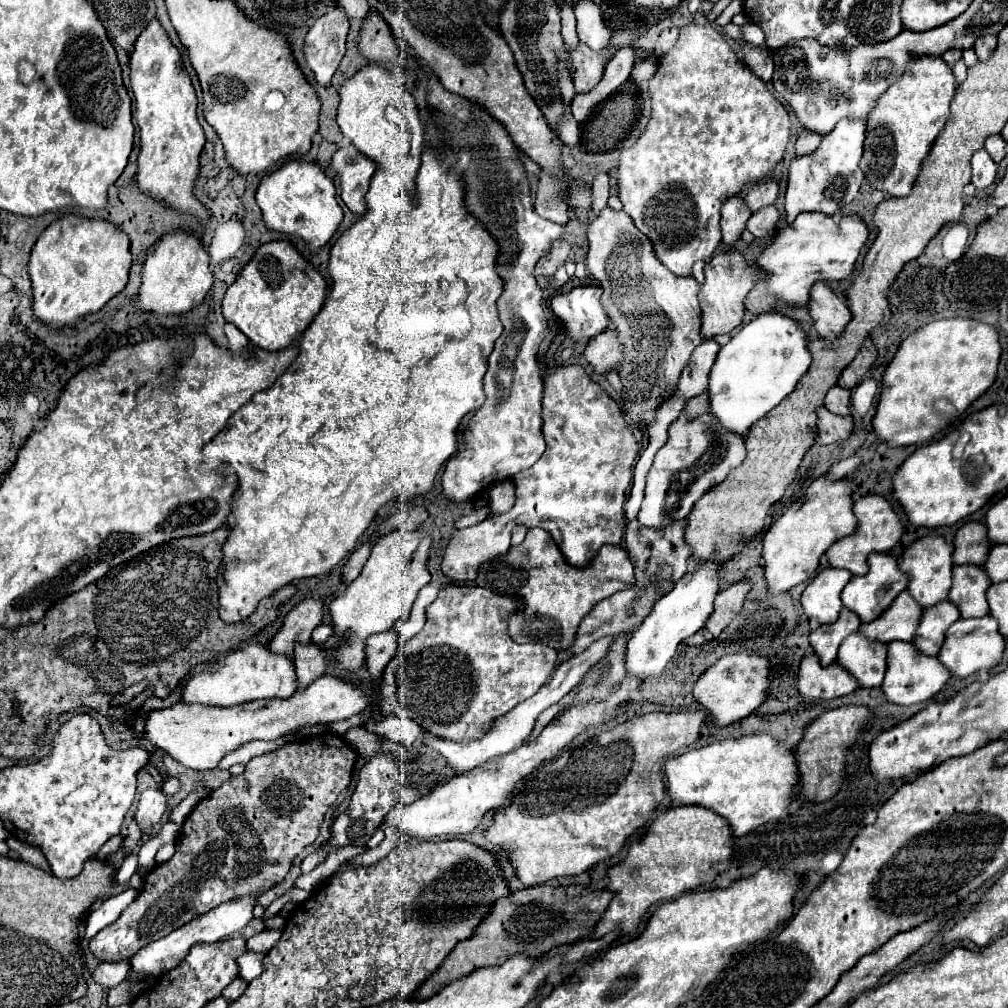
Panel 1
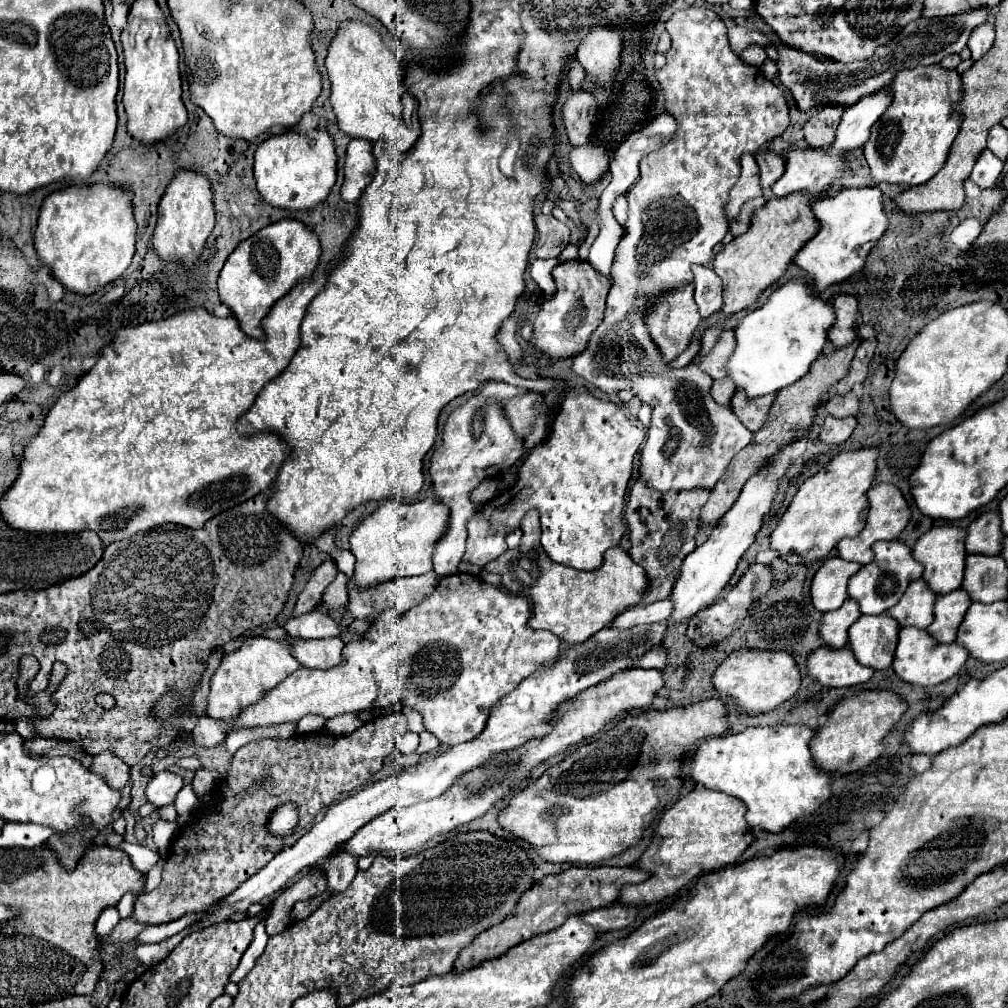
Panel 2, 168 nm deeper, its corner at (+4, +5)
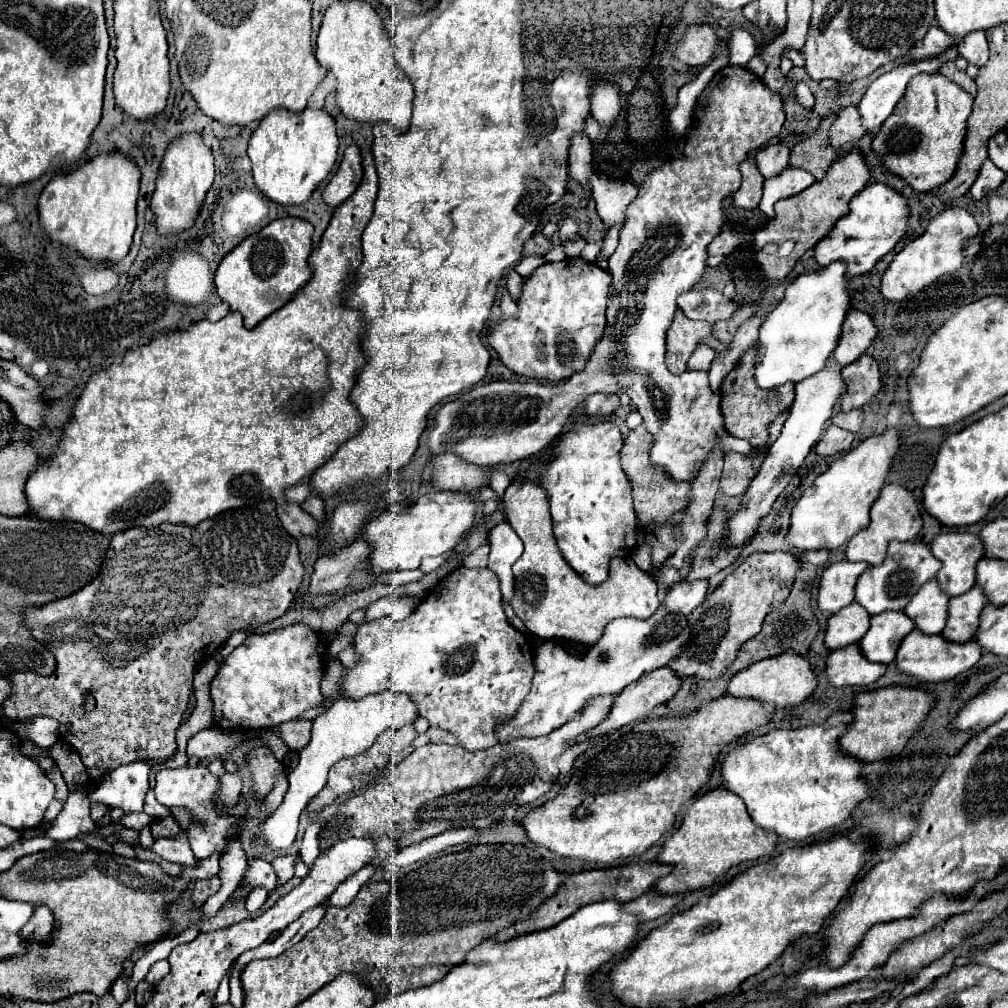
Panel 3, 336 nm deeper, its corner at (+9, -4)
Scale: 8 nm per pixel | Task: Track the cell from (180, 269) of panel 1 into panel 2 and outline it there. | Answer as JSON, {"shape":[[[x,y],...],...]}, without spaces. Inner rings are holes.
{"shape":[[[180,169],[168,183],[160,203],[158,203],[158,223],[152,239],[154,251],[162,259],[182,261],[186,269],[192,269],[198,261],[204,243],[214,227],[214,193],[208,177],[192,169]]]}

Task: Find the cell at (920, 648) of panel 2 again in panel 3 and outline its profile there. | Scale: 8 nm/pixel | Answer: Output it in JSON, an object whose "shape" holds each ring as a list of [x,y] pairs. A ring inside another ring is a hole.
{"shape":[[[915,628],[901,642],[897,658],[895,658],[895,666],[901,674],[907,674],[919,682],[945,682],[945,680],[955,678],[957,674],[969,670],[971,666],[975,666],[979,658],[981,658],[981,648],[973,642],[953,644],[953,642],[945,640],[941,634],[927,636]]]}

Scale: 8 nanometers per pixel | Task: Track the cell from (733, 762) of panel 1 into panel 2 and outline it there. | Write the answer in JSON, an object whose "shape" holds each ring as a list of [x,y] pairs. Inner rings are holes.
{"shape":[[[776,725],[748,727],[740,733],[706,739],[690,759],[692,779],[698,785],[742,799],[748,807],[746,821],[750,827],[780,833],[830,799],[832,773],[816,765],[810,753],[812,737],[814,729],[806,725]]]}

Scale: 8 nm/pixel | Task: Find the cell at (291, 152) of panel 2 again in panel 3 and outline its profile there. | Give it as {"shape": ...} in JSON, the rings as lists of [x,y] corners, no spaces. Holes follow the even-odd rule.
{"shape":[[[305,108],[299,114],[291,114],[287,110],[273,110],[261,120],[249,140],[255,186],[271,202],[283,206],[303,204],[331,174],[337,160],[337,150],[339,140],[335,120],[327,112]]]}

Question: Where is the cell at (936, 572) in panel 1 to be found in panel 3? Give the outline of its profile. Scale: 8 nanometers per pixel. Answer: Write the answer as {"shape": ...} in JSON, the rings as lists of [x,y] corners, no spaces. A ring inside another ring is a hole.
{"shape":[[[967,532],[939,534],[931,542],[931,554],[943,564],[935,580],[947,596],[965,594],[975,584],[975,564],[983,558],[979,536]]]}

